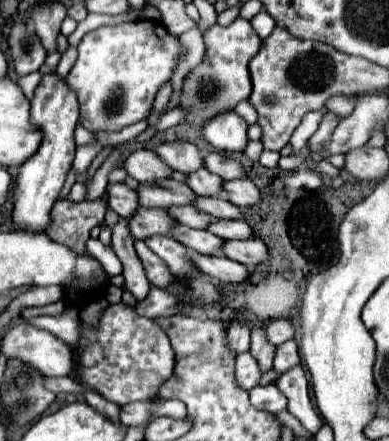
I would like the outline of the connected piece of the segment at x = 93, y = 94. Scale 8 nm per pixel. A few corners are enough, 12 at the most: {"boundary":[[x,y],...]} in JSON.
{"boundary":[[156,20],[88,32],[66,78],[92,132],[144,120],[178,38]]}

